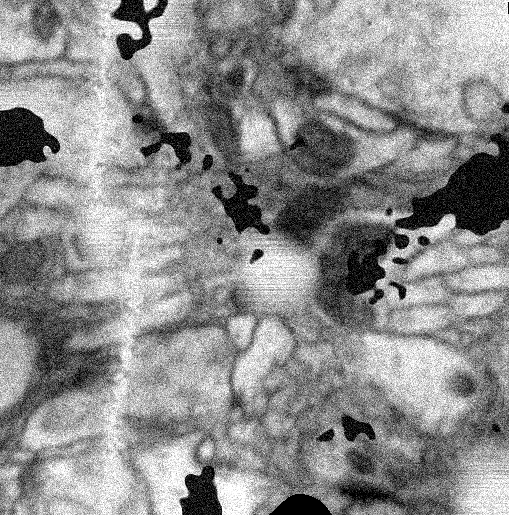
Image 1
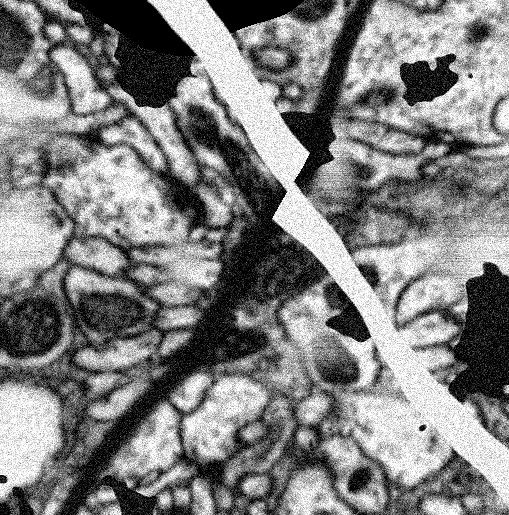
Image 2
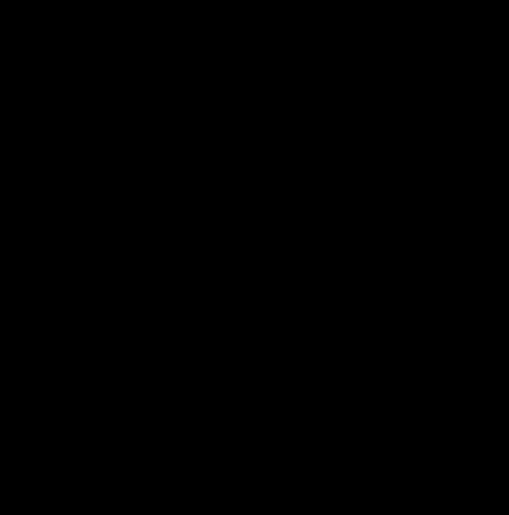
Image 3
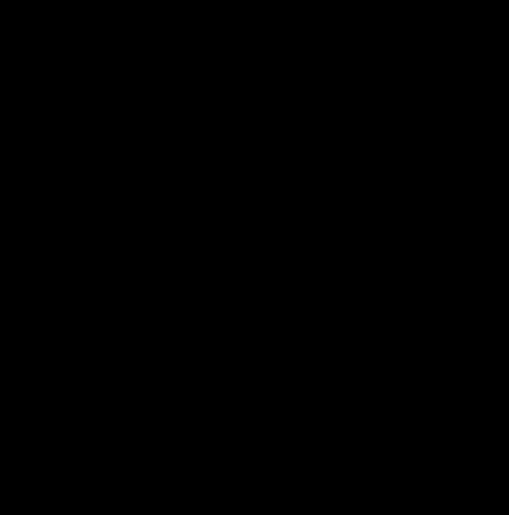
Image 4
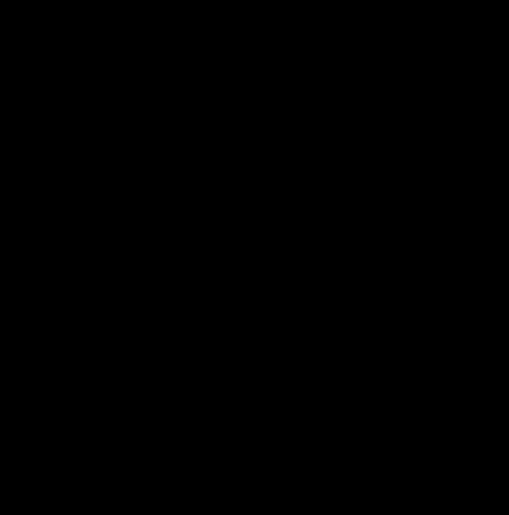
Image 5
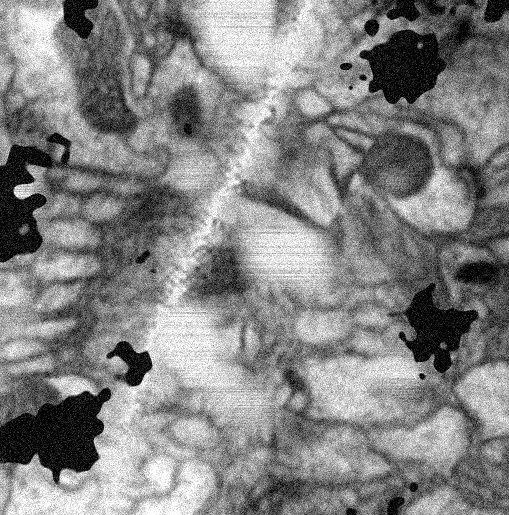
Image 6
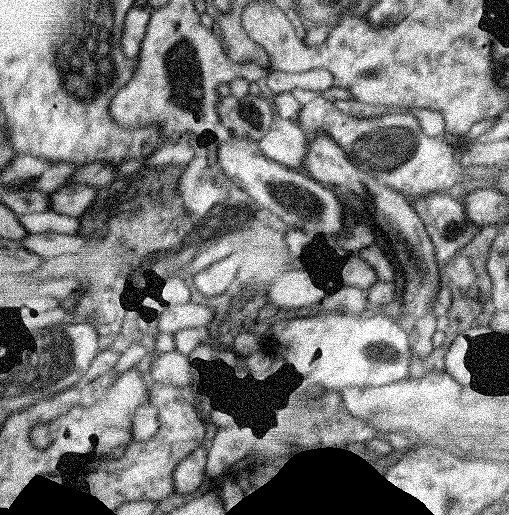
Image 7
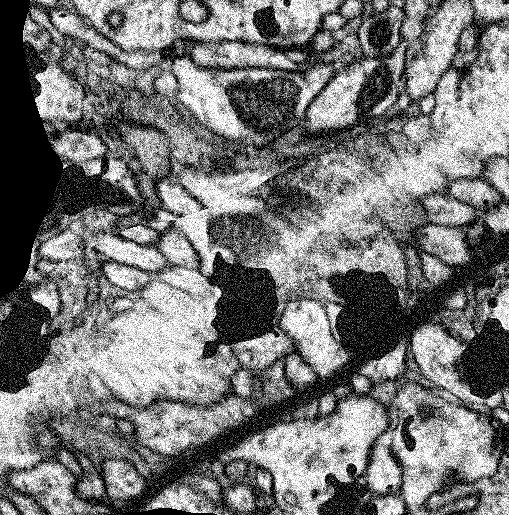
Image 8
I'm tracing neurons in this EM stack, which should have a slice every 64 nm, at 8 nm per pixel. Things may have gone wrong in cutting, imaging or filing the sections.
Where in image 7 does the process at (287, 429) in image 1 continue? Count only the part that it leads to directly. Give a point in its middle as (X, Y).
(173, 369)

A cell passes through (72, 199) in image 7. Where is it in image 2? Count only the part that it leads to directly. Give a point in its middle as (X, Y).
(203, 274)

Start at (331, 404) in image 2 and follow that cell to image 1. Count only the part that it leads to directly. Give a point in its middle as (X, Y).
(319, 357)

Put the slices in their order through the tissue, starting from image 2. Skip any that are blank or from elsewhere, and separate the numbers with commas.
2, 1, 8, 6, 7

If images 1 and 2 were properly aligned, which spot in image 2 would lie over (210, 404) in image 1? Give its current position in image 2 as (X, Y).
(160, 460)

